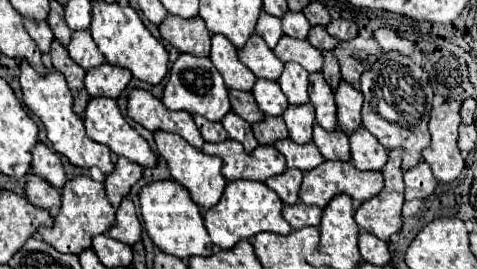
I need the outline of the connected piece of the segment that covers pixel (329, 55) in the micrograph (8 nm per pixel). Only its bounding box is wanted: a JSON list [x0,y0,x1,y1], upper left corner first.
[323,52,341,90]

